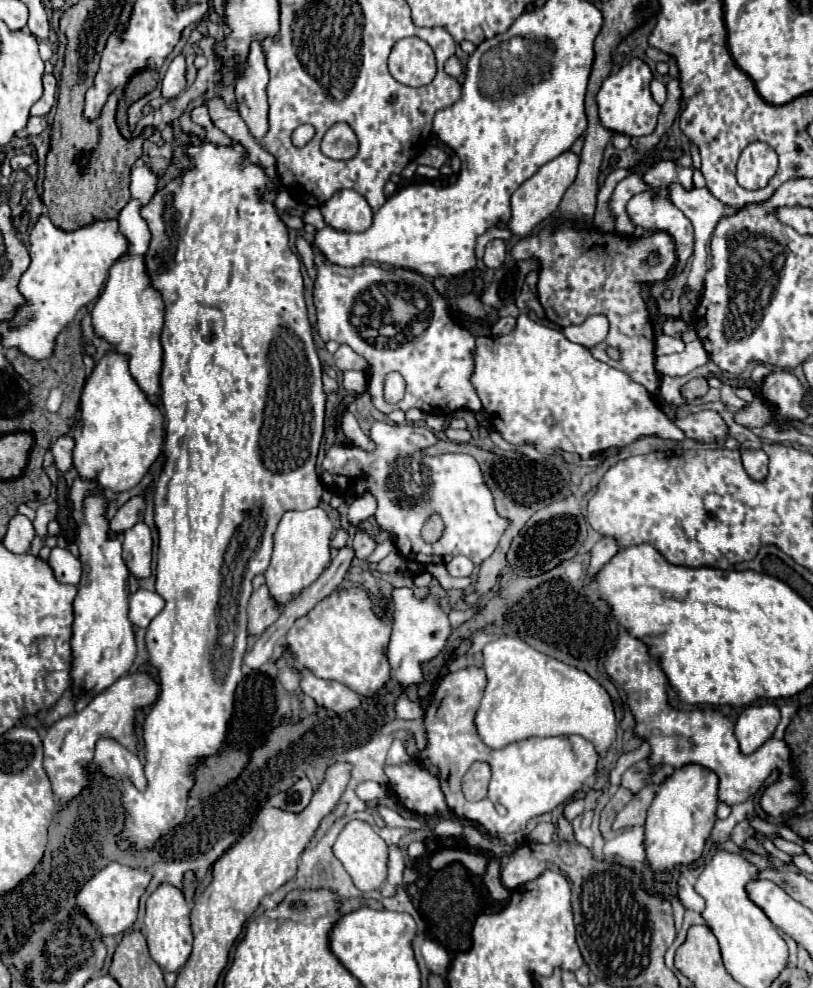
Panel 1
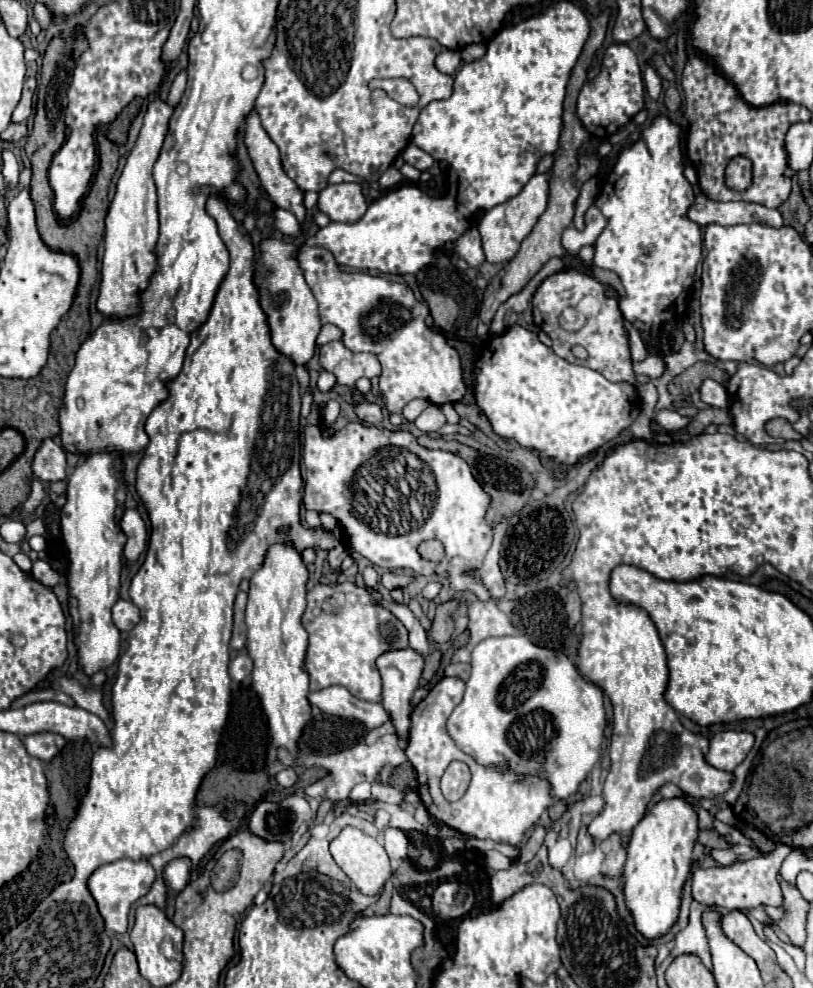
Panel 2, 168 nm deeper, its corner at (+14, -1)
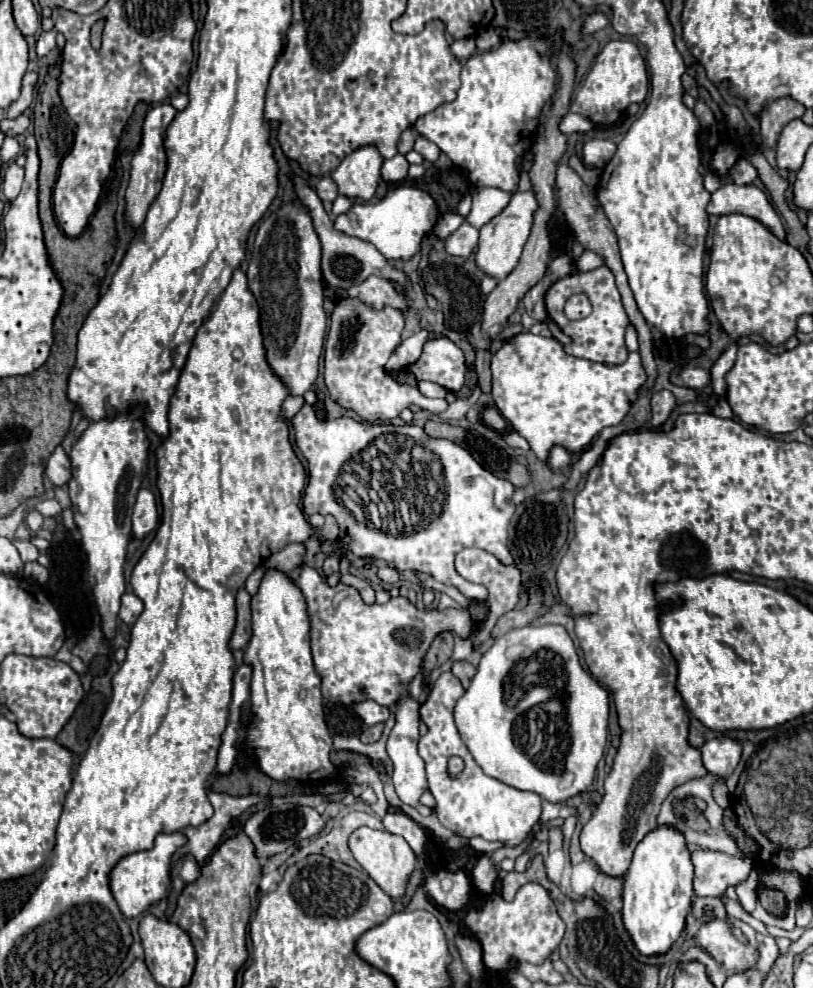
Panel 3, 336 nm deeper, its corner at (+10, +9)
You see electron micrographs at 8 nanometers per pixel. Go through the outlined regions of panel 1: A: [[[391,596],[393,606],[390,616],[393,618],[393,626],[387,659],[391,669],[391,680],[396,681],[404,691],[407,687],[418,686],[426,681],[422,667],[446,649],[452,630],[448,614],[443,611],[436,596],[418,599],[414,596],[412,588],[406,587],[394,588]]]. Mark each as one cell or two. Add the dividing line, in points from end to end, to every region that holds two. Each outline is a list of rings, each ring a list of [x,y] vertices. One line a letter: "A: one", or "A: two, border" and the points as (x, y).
A: one

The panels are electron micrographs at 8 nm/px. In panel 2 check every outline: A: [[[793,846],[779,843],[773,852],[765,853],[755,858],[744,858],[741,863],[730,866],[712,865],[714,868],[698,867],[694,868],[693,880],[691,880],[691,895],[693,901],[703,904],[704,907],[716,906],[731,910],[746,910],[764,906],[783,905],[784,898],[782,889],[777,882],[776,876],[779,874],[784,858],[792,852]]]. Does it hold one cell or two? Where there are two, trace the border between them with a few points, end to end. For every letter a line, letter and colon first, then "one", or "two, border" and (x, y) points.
A: one

